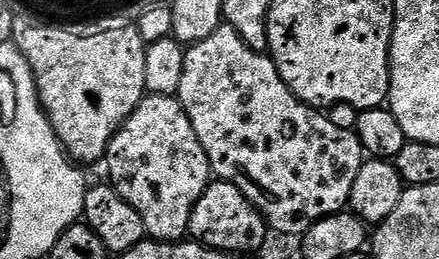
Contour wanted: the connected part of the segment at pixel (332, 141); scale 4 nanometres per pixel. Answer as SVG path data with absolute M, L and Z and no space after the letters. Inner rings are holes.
M222 25L218 29L214 29L214 33L210 33L210 37L191 44L185 50L182 85L178 98L182 109L186 109L186 117L190 117L190 125L194 125L194 133L198 137L202 149L206 149L206 157L212 166L213 176L217 180L235 185L258 208L260 214L264 216L264 222L273 232L281 231L284 235L303 236L304 232L309 231L318 221L336 215L349 206L354 181L358 177L362 165L366 162L366 152L360 143L360 138L356 136L355 130L351 126L339 127L334 120L324 116L327 114L323 110L309 107L307 103L300 100L286 85L286 81L282 81L271 54L250 49L250 45L246 45L246 41L242 41L242 37L238 37L238 29Z

